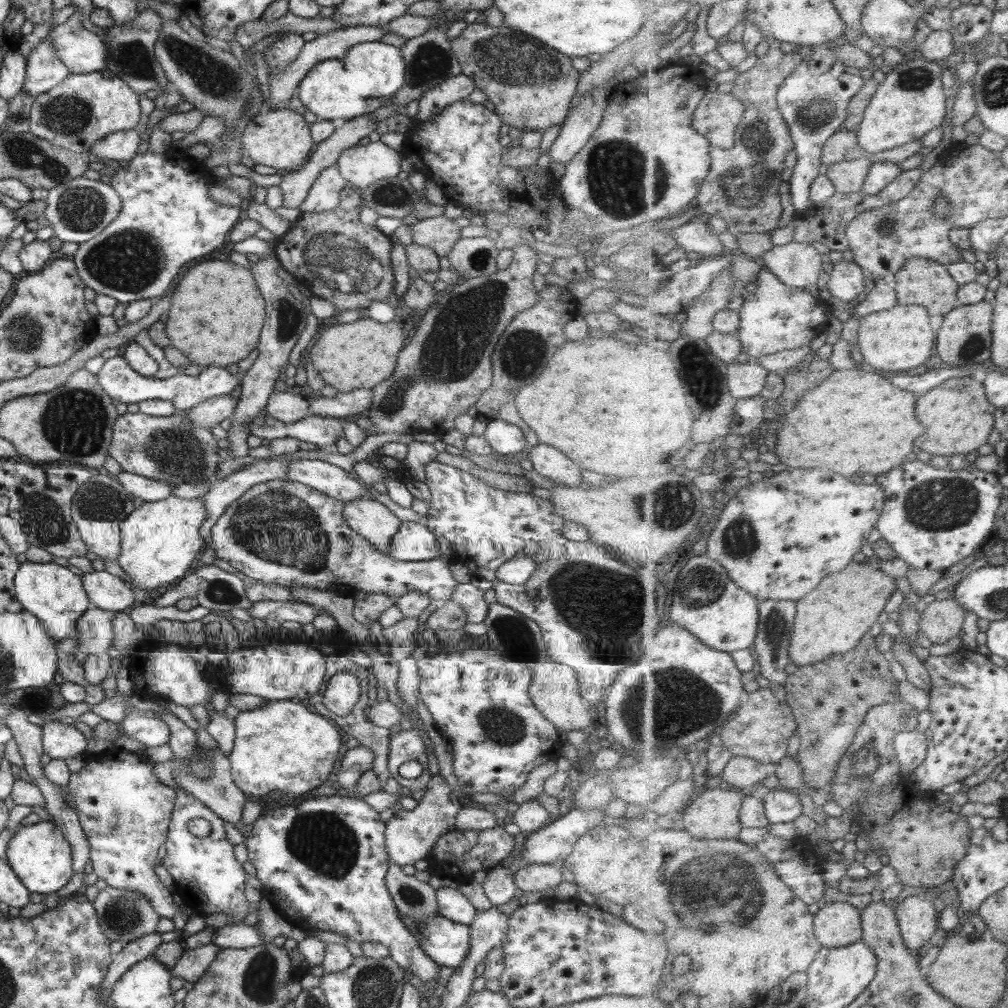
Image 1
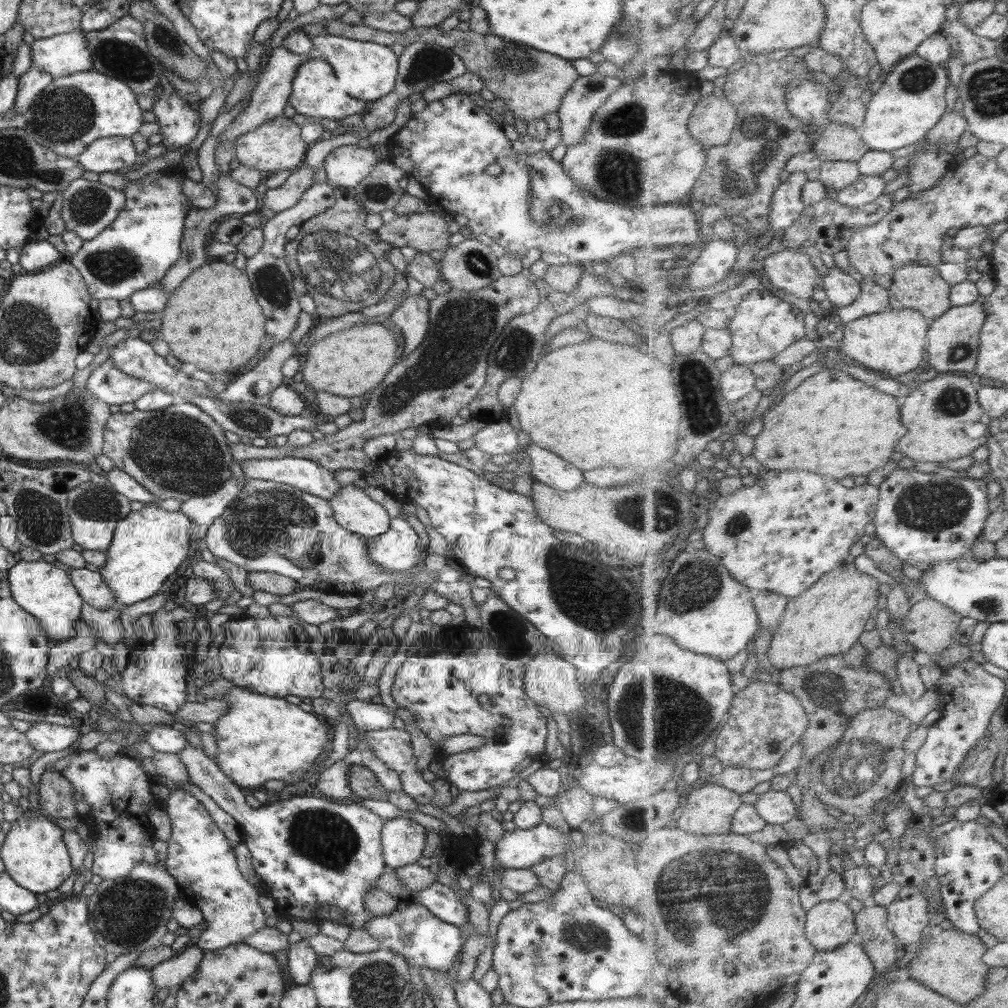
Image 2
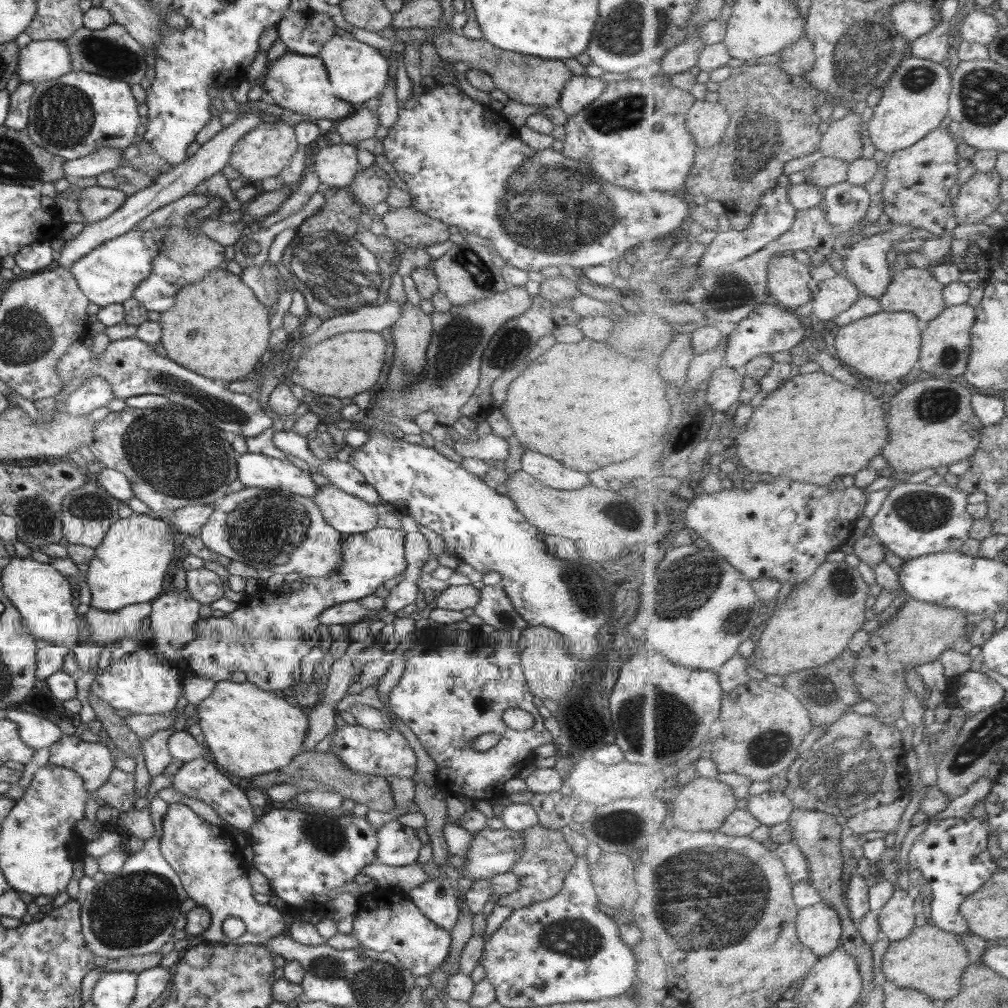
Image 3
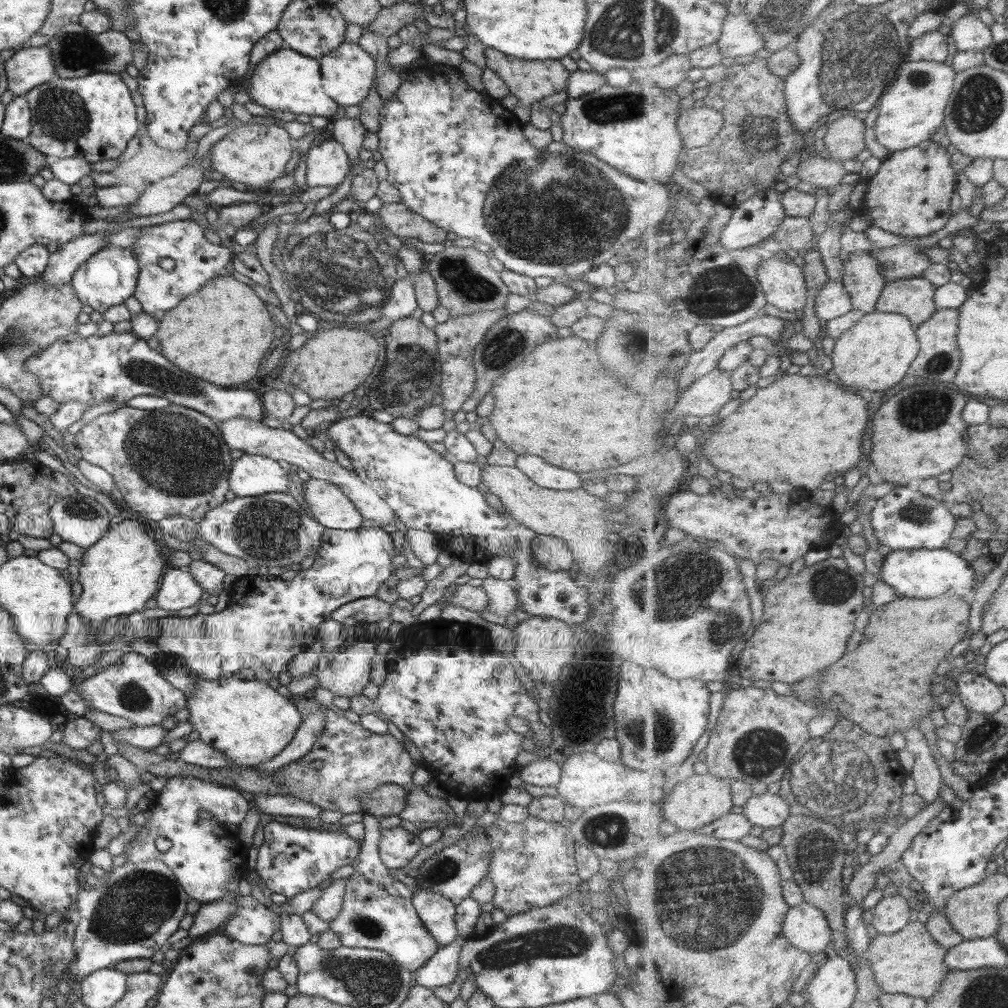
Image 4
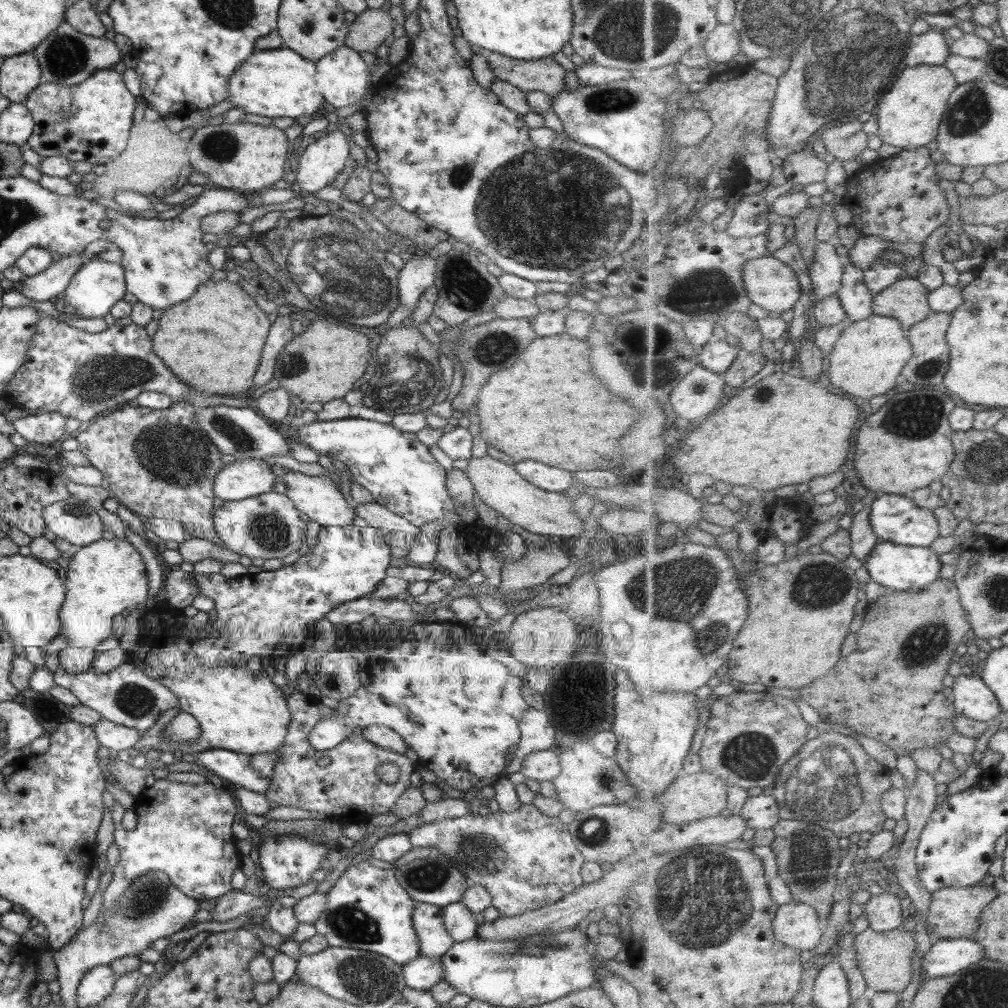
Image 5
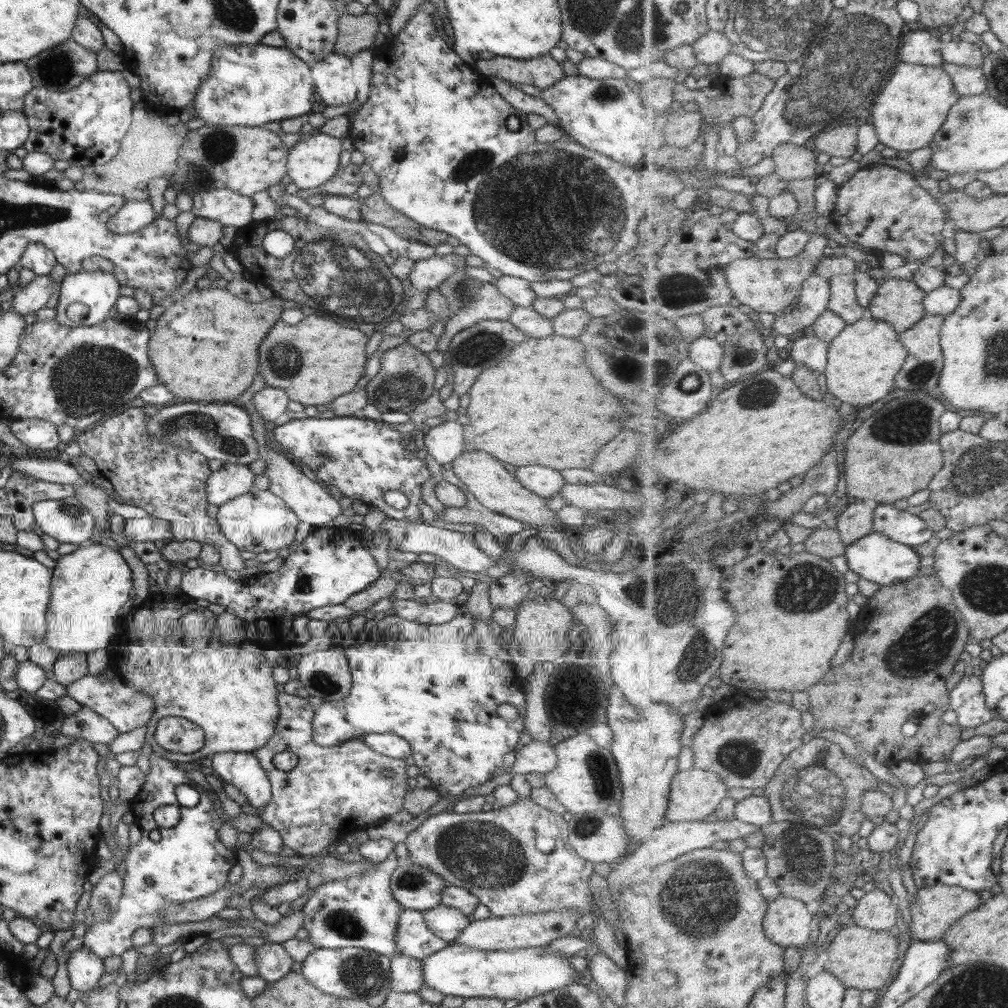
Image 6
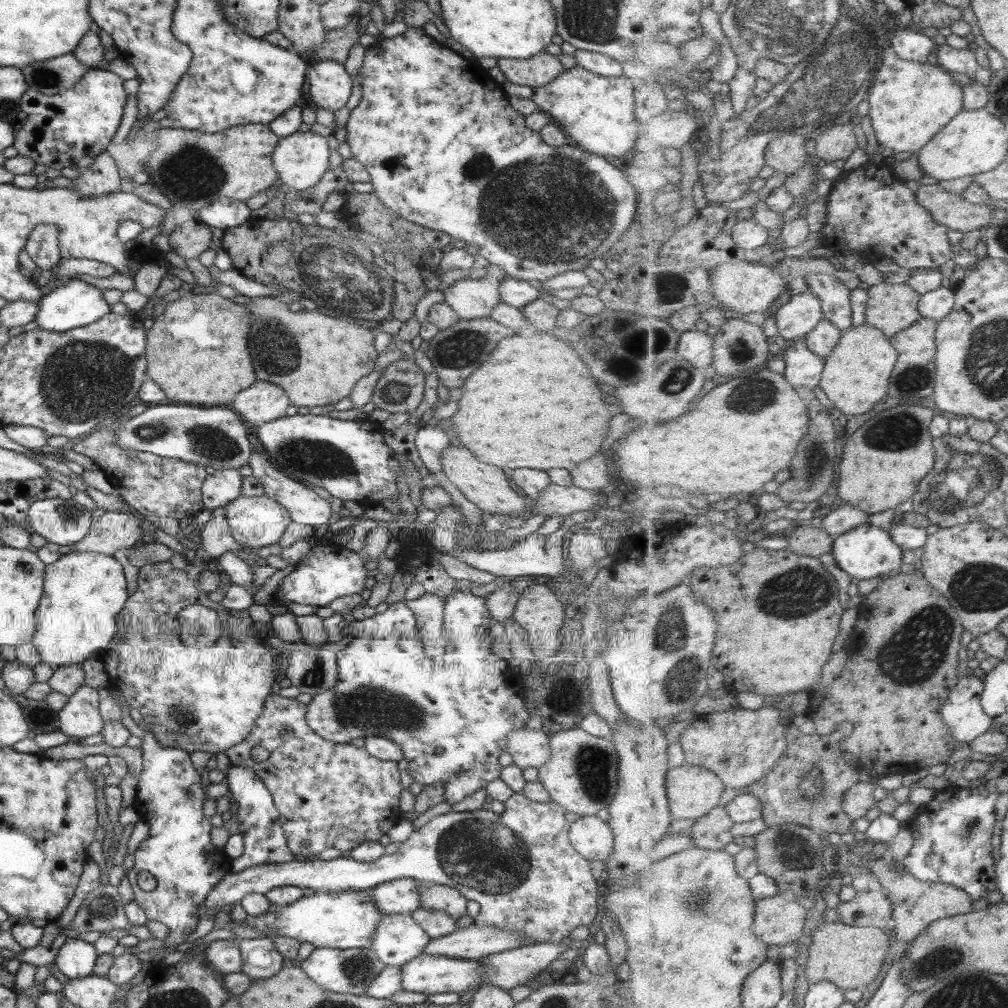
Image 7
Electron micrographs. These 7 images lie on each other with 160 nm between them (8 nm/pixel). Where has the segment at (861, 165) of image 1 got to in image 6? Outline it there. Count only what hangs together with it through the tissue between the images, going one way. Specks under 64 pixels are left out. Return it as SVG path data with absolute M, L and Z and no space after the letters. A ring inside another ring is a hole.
M785 143L777 147L772 154L775 172L786 181L797 179L813 179L817 176L819 163L817 152L793 143Z

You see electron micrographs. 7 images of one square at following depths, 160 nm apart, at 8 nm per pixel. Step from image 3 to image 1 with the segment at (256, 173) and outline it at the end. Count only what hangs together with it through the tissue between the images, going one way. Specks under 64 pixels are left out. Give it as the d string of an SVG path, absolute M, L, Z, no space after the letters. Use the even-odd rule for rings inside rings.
M287 108L275 111L264 110L244 126L240 136L240 147L254 164L271 166L281 174L296 171L306 163L315 147L308 125L301 115Z

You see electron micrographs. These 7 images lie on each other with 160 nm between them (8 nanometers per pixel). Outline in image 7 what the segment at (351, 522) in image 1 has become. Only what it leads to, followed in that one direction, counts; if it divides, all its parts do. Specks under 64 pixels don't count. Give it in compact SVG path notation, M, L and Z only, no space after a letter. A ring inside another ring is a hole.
M251 439L251 442L253 443L253 450L248 459L248 465L251 468L253 478L256 478L262 486L264 495L280 504L288 512L291 521L297 522L297 524L305 524L305 526L318 527L323 530L335 517L329 503L325 502L318 494L315 494L311 488L297 481L287 479L286 475L274 469L266 459L267 456L263 455L261 446L254 443L253 439Z

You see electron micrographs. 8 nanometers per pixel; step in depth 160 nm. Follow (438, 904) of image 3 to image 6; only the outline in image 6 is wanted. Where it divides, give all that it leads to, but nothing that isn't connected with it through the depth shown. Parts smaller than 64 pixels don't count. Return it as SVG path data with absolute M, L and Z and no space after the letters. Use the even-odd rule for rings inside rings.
M402 909L396 923L395 948L399 956L409 956L420 961L447 946L443 940L429 933L419 910Z

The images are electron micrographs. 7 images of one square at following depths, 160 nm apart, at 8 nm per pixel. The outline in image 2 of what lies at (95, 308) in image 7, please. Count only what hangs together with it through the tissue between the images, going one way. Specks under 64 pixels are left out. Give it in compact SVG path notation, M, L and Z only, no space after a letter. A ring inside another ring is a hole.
M176 166L168 167L165 171L152 171L140 178L139 181L131 181L121 190L126 199L124 207L113 219L113 222L100 230L95 238L83 241L76 253L66 257L67 261L78 270L90 298L95 298L98 302L107 298L115 299L117 302L125 300L132 292L159 283L169 266L177 260L183 219L191 204L188 204L188 200L181 193L181 183L168 177L173 175L184 178L183 173Z

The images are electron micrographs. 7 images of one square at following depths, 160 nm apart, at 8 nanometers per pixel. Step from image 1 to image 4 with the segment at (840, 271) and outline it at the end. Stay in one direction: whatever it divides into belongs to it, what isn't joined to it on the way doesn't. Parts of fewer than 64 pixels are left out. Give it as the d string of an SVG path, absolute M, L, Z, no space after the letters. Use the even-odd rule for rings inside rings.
M829 280L815 300L815 312L823 323L853 310L853 300L842 280Z

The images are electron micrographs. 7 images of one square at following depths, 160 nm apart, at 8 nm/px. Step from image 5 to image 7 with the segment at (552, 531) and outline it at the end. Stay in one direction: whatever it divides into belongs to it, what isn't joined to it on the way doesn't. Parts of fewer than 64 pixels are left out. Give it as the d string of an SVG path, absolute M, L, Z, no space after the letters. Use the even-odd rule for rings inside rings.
M456 443L447 446L439 454L440 475L450 480L457 490L483 513L506 514L525 517L530 512L530 501L519 497L507 483L508 477L498 466L481 464L470 451L457 446Z

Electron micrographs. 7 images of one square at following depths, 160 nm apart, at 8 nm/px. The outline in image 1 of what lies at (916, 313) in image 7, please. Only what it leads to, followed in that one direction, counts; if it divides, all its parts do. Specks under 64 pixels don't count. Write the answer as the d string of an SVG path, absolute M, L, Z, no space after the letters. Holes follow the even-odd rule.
M910 258L894 279L899 305L925 306L931 315L942 316L962 306L958 297L960 284L951 276L946 265L932 258Z

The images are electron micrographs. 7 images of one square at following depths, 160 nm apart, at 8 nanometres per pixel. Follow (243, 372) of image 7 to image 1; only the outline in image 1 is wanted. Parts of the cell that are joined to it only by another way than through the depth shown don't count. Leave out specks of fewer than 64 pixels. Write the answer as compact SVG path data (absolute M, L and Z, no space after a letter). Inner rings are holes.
M218 259L201 262L187 270L169 297L165 335L172 347L199 368L236 364L256 348L263 326L263 300L247 269Z

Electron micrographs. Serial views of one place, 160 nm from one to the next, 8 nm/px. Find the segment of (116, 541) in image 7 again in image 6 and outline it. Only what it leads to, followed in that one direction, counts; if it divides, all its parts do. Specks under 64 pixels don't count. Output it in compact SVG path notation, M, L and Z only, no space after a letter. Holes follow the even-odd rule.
M149 515L142 518L123 517L120 533L121 541L124 543L133 541L160 544L163 539L166 542L171 540L172 536L167 521Z

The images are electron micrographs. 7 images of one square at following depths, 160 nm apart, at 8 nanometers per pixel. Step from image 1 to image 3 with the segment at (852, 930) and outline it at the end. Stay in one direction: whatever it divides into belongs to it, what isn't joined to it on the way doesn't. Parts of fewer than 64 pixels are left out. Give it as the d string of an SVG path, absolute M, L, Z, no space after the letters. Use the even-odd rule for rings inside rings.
M823 902L799 909L797 927L801 943L820 957L839 948L843 924L837 910Z

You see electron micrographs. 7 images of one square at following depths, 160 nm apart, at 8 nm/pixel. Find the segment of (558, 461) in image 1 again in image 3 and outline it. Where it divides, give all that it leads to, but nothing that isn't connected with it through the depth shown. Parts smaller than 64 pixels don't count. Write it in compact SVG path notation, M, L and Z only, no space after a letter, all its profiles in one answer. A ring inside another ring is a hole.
M524 452L520 465L523 472L555 490L573 491L589 484L587 474L563 468L559 462L545 458L543 454L537 454L537 452Z

